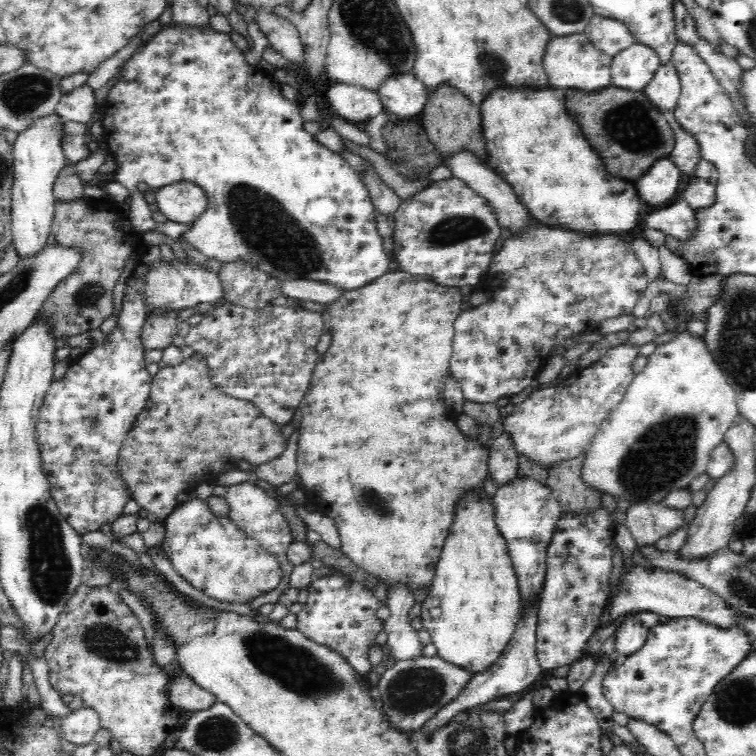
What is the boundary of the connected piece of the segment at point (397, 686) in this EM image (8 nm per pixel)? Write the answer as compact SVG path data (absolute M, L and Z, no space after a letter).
M437 655L396 661L382 674L378 690L382 694L382 716L386 723L396 726L396 731L410 732L421 729L434 718L443 706L453 701L470 682L473 673L444 661Z

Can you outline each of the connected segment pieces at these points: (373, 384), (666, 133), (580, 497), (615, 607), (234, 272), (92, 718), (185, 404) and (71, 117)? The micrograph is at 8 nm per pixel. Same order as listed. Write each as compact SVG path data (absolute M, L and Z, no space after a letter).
M403 271L387 272L386 274L381 275L376 278L374 282L362 288L356 290L346 291L337 301L333 303L325 304L326 311L321 314L323 318L323 326L326 328L332 328L332 348L329 348L320 362L316 363L316 368L313 370L313 376L311 378L309 390L305 394L305 397L302 398L299 404L299 408L302 413L301 424L299 426L299 438L297 443L296 451L296 462L297 462L297 480L300 484L300 488L305 492L305 498L308 503L312 503L317 506L317 512L321 514L326 514L334 520L334 524L337 526L339 536L340 536L340 548L343 554L346 554L356 566L360 566L364 572L368 572L375 576L377 579L382 580L388 590L395 584L404 583L410 588L410 591L418 590L419 588L428 588L433 582L434 573L441 557L441 552L446 542L446 537L449 534L451 524L453 523L453 518L455 517L455 506L457 505L458 498L469 489L469 486L478 486L479 484L484 484L487 477L486 466L488 466L488 450L483 447L483 445L478 441L472 441L466 439L466 435L462 434L462 431L458 429L456 423L454 422L455 416L447 409L444 397L443 390L447 382L447 370L449 366L449 360L453 354L453 336L454 336L454 320L458 317L458 314L462 312L460 309L460 303L462 302L462 294L459 291L459 287L450 287L442 286L436 284L434 281L429 280L429 277L426 277L424 274L410 274Z
M610 84L594 93L566 89L565 96L568 114L577 122L590 147L600 155L611 176L636 182L659 158L672 153L675 135L644 91L624 90Z
M584 453L573 459L560 460L549 470L546 485L557 498L562 512L579 514L602 507L600 493L582 482L582 460Z
M640 566L632 568L626 576L622 576L622 586L614 596L612 602L612 614L610 622L616 624L620 616L627 613L654 612L662 617L663 620L672 618L696 618L701 622L710 623L711 626L739 628L742 618L746 618L744 613L734 611L728 602L719 598L709 589L702 587L702 584L694 580L683 577L676 571L664 572L656 568L654 572L648 572Z
M242 261L224 263L218 275L223 286L224 300L236 306L248 307L248 309L272 307L274 305L271 302L283 295L281 294L281 281Z
M90 707L73 710L66 718L62 718L64 737L76 746L90 744L100 729L99 715Z
M194 352L188 358L182 360L180 364L176 366L166 366L158 371L158 375L153 379L150 394L142 412L137 416L134 421L133 427L129 430L126 440L122 443L117 458L117 473L122 477L122 480L127 484L131 498L136 500L139 508L145 508L156 515L158 521L164 522L166 517L180 504L176 500L180 492L184 490L194 490L198 485L204 483L215 484L217 478L228 472L228 470L238 468L238 463L241 460L250 462L254 467L260 464L264 464L278 458L285 450L287 445L287 438L282 435L280 431L281 427L275 424L271 418L264 416L261 410L254 403L246 402L242 399L226 396L223 392L220 392L214 383L212 383L209 368L207 368L207 361L205 356L198 352Z
M87 84L61 96L56 106L56 115L64 121L77 122L86 125L97 110L94 89Z

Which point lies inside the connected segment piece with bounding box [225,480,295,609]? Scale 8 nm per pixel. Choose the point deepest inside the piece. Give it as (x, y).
(251, 509)

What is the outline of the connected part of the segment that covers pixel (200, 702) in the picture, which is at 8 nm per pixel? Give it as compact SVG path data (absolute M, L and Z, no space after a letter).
M176 673L174 680L168 684L168 695L174 708L182 708L184 712L206 710L215 703L215 696L198 686L185 674Z

